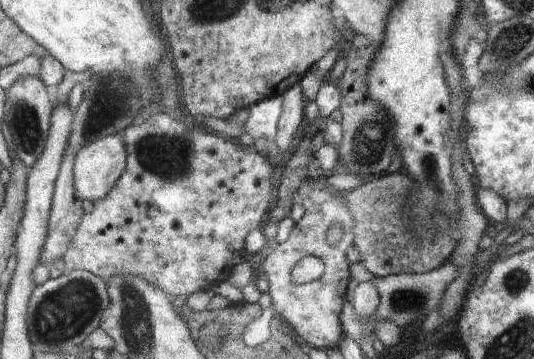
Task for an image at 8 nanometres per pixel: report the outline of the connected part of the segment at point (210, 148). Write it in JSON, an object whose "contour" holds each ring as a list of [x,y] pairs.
{"contour":[[[154,112],[150,114],[147,120],[132,123],[121,133],[121,136],[127,150],[126,171],[119,177],[118,183],[106,197],[94,202],[93,211],[83,213],[70,247],[63,257],[66,270],[93,273],[101,277],[106,285],[114,274],[136,274],[145,277],[149,282],[164,290],[164,293],[169,293],[173,299],[176,299],[178,295],[189,297],[200,290],[214,287],[212,286],[214,281],[224,279],[224,275],[222,275],[224,263],[228,263],[228,269],[232,269],[232,255],[234,255],[234,251],[240,251],[244,247],[246,235],[252,229],[262,227],[260,223],[262,223],[262,219],[264,219],[264,215],[270,207],[270,197],[272,197],[273,165],[270,165],[254,147],[245,147],[236,138],[223,137],[210,132],[204,133],[204,131],[198,131],[198,129],[189,129],[184,122],[178,121],[165,112]]]}

